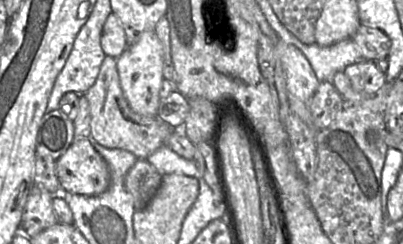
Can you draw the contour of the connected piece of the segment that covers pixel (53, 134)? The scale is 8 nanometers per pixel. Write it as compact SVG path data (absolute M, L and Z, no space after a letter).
M59 109L43 116L36 140L36 157L50 156L54 160L58 160L70 147L74 141L74 122L72 122L63 112Z

